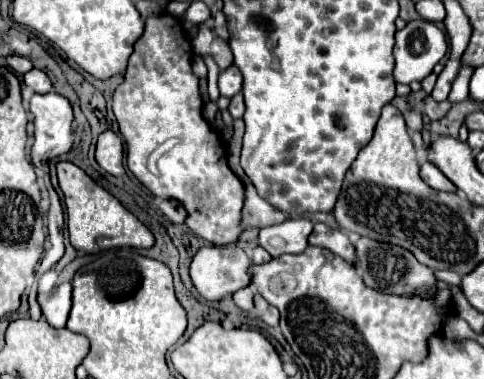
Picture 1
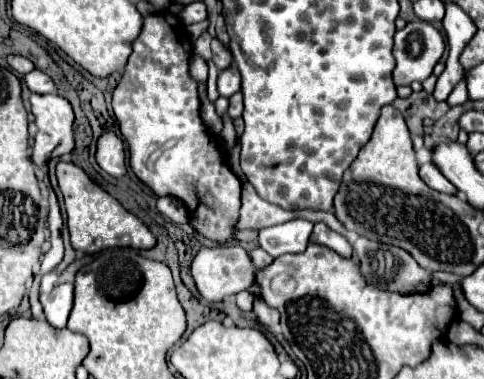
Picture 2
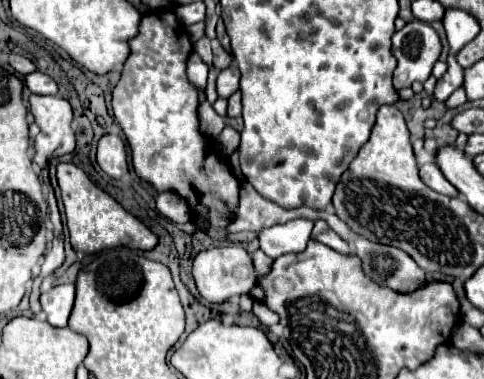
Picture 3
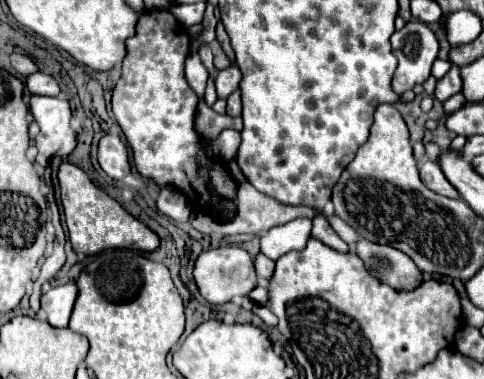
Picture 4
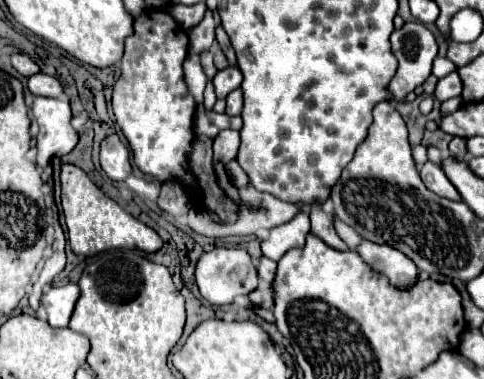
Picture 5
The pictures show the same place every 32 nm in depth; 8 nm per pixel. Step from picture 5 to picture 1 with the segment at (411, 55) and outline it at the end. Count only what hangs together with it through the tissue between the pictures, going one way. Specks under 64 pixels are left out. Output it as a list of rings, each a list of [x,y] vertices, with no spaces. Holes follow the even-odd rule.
[[[410,20],[396,32],[394,80],[410,84],[426,78],[448,50],[446,34],[428,20]]]

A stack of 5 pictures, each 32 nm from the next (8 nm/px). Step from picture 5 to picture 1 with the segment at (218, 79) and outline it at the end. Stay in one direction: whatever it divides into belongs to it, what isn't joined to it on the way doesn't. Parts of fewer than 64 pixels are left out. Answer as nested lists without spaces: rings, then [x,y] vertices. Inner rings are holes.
[[[234,64],[230,68],[226,68],[226,70],[222,70],[220,78],[218,78],[218,86],[220,86],[222,96],[226,96],[226,98],[236,96],[242,90],[242,74],[240,74],[240,70]]]

